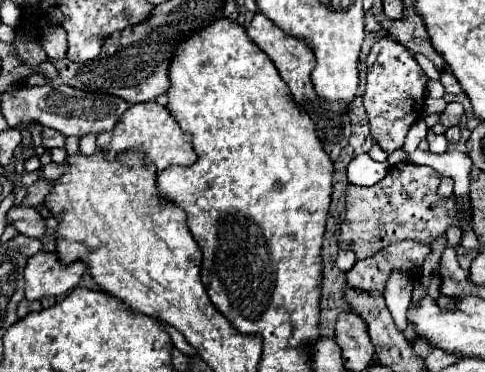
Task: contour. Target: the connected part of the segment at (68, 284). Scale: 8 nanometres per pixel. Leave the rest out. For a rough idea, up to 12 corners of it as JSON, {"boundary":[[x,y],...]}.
{"boundary":[[56,253],[28,259],[26,299],[60,297],[80,283],[86,265]]}

